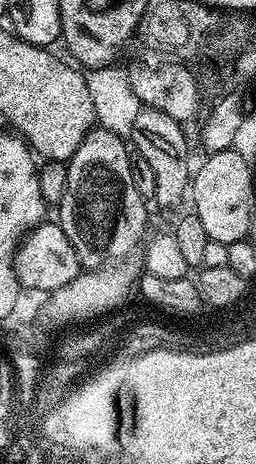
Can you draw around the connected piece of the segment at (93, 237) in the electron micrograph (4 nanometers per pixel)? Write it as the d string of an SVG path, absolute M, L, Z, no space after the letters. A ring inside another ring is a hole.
M93 128L85 135L81 143L66 165L66 186L63 188L59 209L61 217L59 223L67 239L74 245L78 253L82 267L96 269L108 258L121 258L129 253L137 244L142 241L141 236L145 232L145 206L147 200L139 194L131 178L131 155L125 147L126 139L115 133L115 131Z

